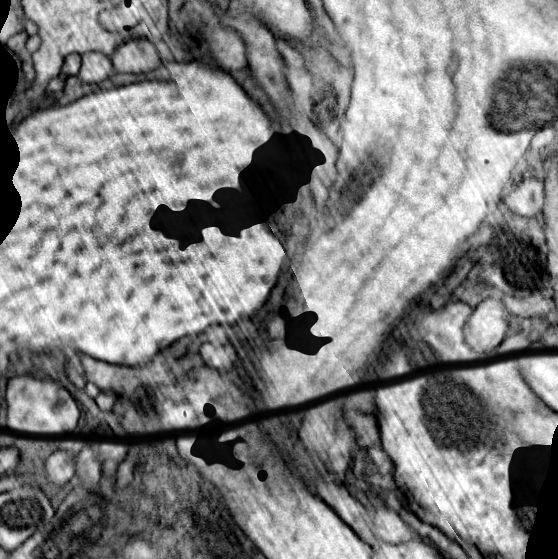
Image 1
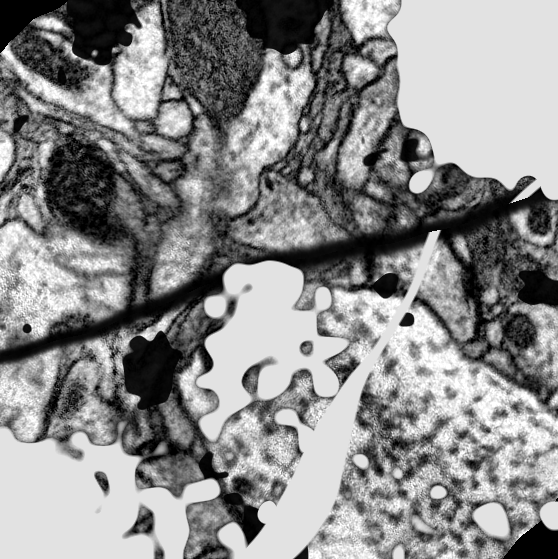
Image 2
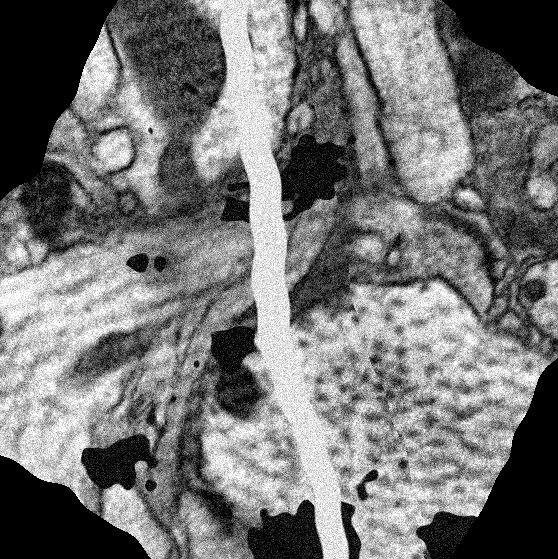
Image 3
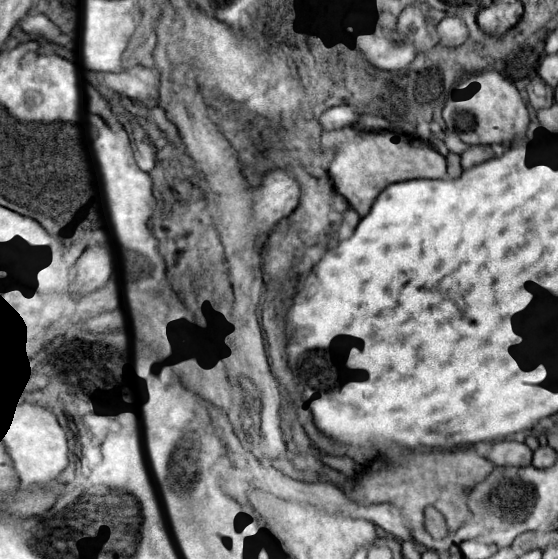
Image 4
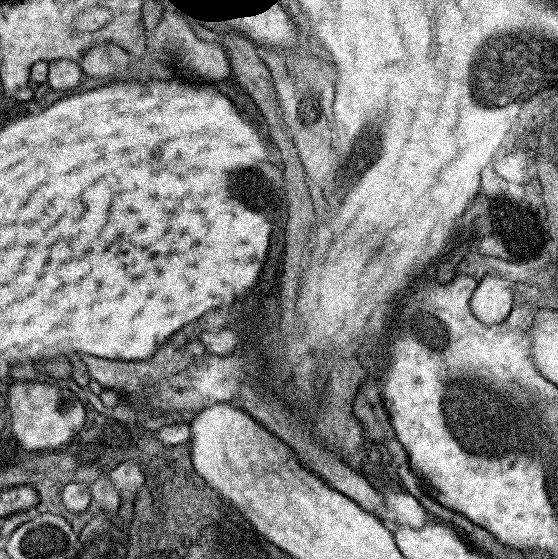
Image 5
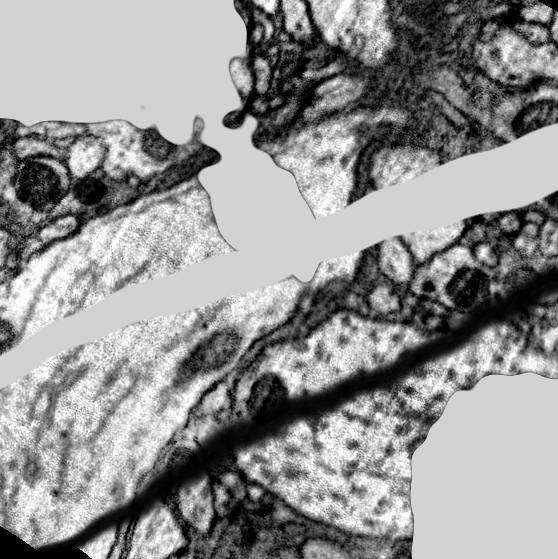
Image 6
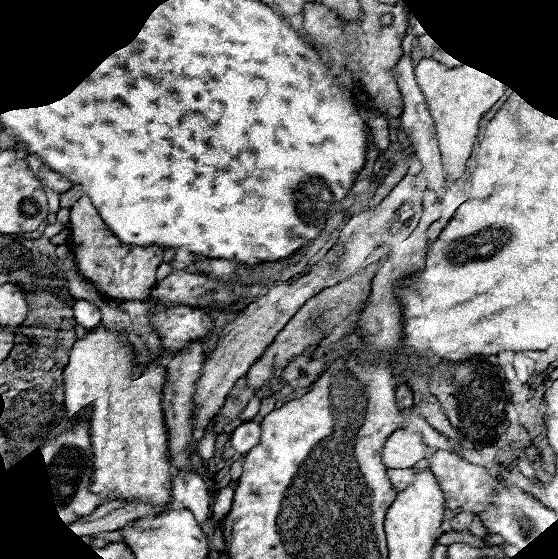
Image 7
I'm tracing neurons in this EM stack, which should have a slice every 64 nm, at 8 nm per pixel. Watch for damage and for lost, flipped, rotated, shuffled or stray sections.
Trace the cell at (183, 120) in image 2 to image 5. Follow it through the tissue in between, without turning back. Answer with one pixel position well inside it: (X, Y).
(492, 303)

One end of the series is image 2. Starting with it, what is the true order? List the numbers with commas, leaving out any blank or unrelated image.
2, 4, 7, 3, 5, 1, 6

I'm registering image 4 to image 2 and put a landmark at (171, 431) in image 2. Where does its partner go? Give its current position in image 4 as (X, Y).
(353, 456)

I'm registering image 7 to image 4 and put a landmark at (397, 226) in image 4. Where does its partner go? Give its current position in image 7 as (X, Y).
(153, 211)

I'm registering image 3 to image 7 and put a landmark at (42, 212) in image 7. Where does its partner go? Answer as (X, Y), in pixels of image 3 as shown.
(522, 285)

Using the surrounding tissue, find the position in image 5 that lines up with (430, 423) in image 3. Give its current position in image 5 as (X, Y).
(66, 241)

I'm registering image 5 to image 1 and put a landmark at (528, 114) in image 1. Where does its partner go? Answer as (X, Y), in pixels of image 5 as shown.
(514, 89)

